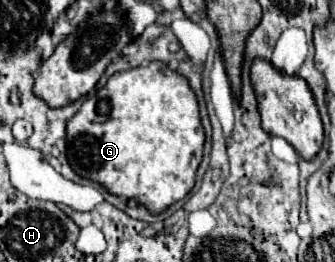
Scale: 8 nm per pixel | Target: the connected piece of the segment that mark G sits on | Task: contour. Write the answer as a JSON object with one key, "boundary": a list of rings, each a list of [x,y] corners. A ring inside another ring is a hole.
{"boundary":[[[152,61],[144,67],[136,67],[136,69],[130,69],[130,71],[122,71],[122,73],[114,73],[108,83],[98,89],[94,95],[90,95],[80,111],[68,121],[68,161],[72,165],[72,169],[76,173],[80,173],[84,179],[94,179],[98,181],[102,187],[106,187],[110,193],[114,195],[124,195],[128,199],[138,199],[142,205],[148,207],[150,213],[160,213],[164,211],[166,207],[170,207],[172,203],[180,201],[184,195],[190,193],[190,189],[194,187],[194,179],[196,179],[196,171],[198,171],[198,165],[202,161],[202,151],[204,151],[204,127],[200,123],[200,111],[198,111],[198,101],[196,101],[196,95],[188,83],[186,77],[182,77],[180,73],[172,71],[166,63],[162,61]]]}

